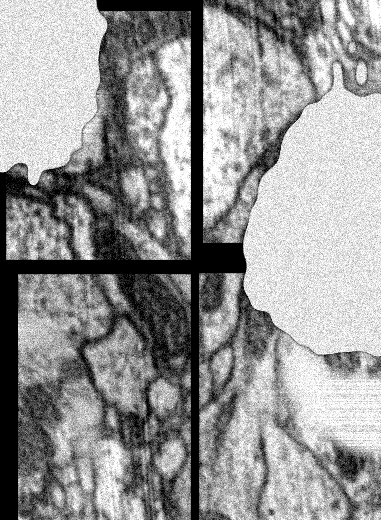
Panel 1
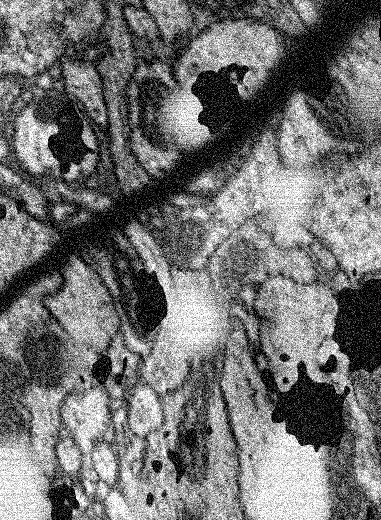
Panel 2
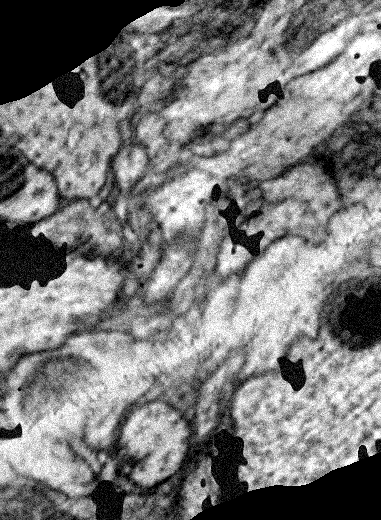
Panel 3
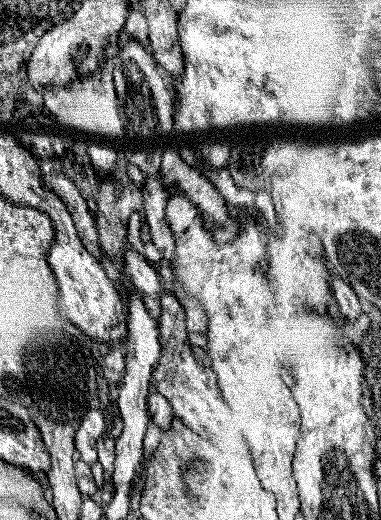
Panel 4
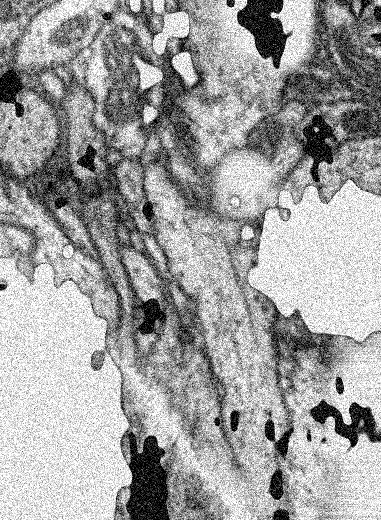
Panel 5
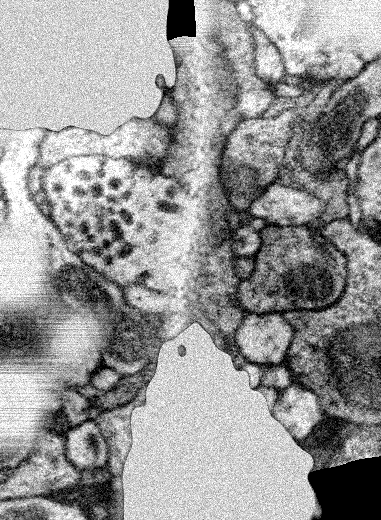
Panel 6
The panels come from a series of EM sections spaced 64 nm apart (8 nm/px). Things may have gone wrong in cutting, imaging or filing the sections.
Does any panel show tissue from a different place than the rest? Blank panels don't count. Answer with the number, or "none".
6

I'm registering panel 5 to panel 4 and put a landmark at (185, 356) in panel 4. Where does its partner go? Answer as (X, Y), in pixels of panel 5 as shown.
(183, 343)

